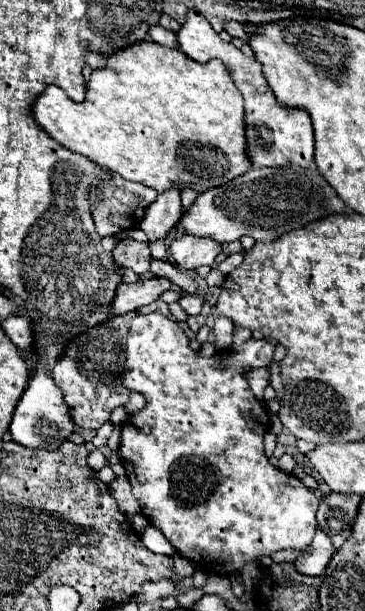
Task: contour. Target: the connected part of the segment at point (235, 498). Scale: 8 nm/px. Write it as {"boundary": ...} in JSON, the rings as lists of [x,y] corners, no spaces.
{"boundary":[[[148,313],[148,315],[138,315],[132,323],[130,323],[130,333],[128,333],[128,341],[126,341],[126,365],[120,373],[120,381],[132,389],[138,391],[146,397],[146,407],[134,415],[130,415],[122,427],[122,443],[120,443],[120,457],[122,463],[126,467],[126,475],[132,483],[132,493],[138,499],[140,507],[142,507],[142,515],[148,517],[148,521],[160,529],[164,533],[164,537],[168,539],[168,543],[186,559],[190,559],[192,563],[198,563],[198,567],[202,567],[208,573],[218,573],[218,575],[234,575],[240,573],[250,561],[262,559],[266,555],[274,555],[276,551],[284,551],[284,549],[298,549],[304,551],[314,535],[316,535],[316,509],[320,499],[306,489],[294,475],[284,473],[282,469],[274,467],[266,455],[264,455],[264,443],[262,443],[262,435],[268,431],[270,427],[270,417],[268,417],[268,409],[254,397],[254,393],[248,387],[246,377],[242,375],[242,369],[252,369],[252,367],[268,367],[274,355],[274,345],[268,343],[266,339],[250,339],[246,341],[240,349],[228,349],[222,351],[216,357],[204,359],[198,357],[194,351],[188,349],[188,337],[184,335],[184,331],[180,329],[180,325],[160,313]]]}

